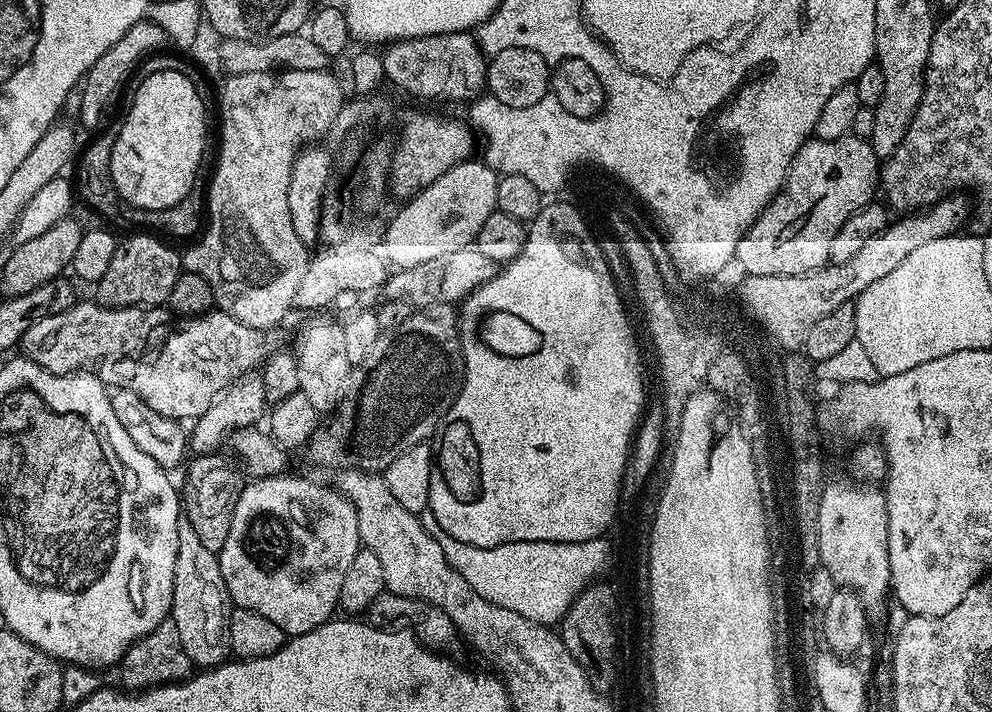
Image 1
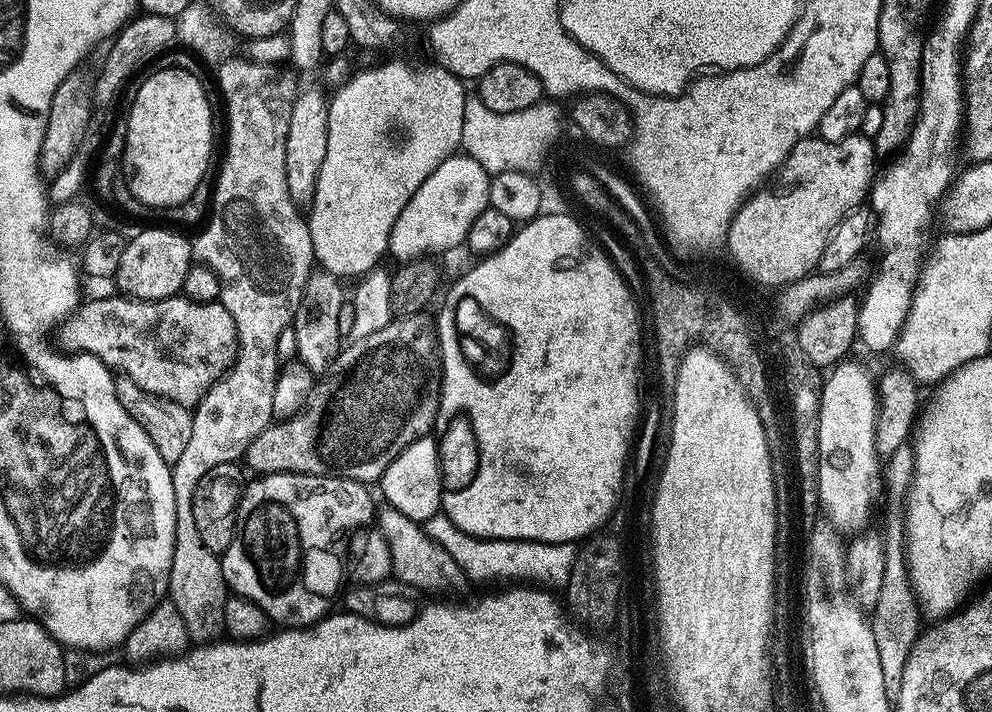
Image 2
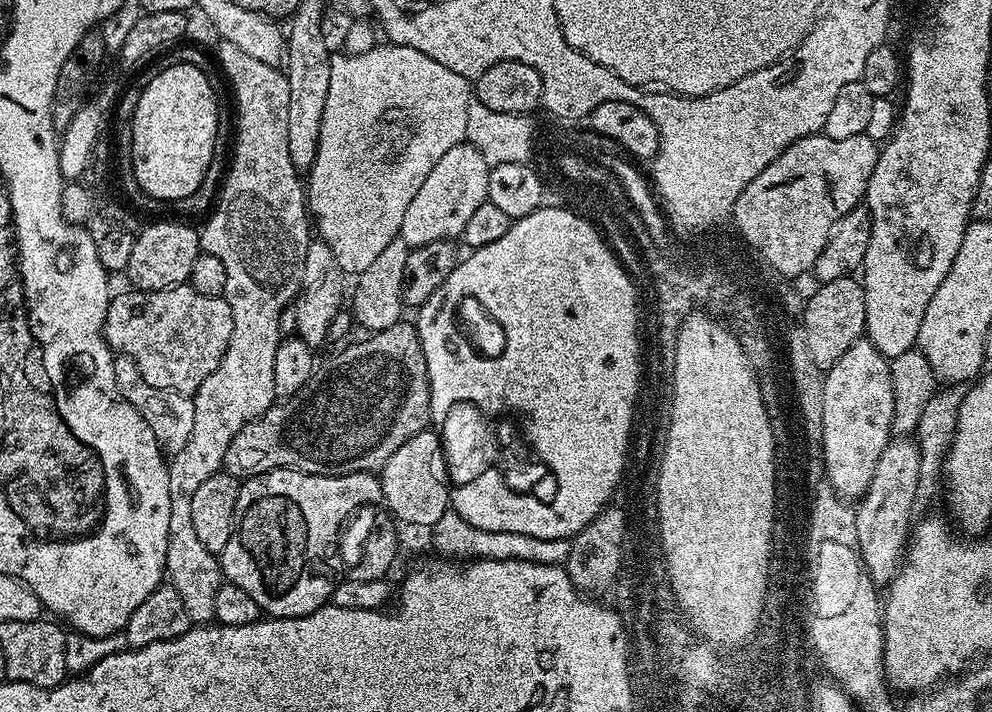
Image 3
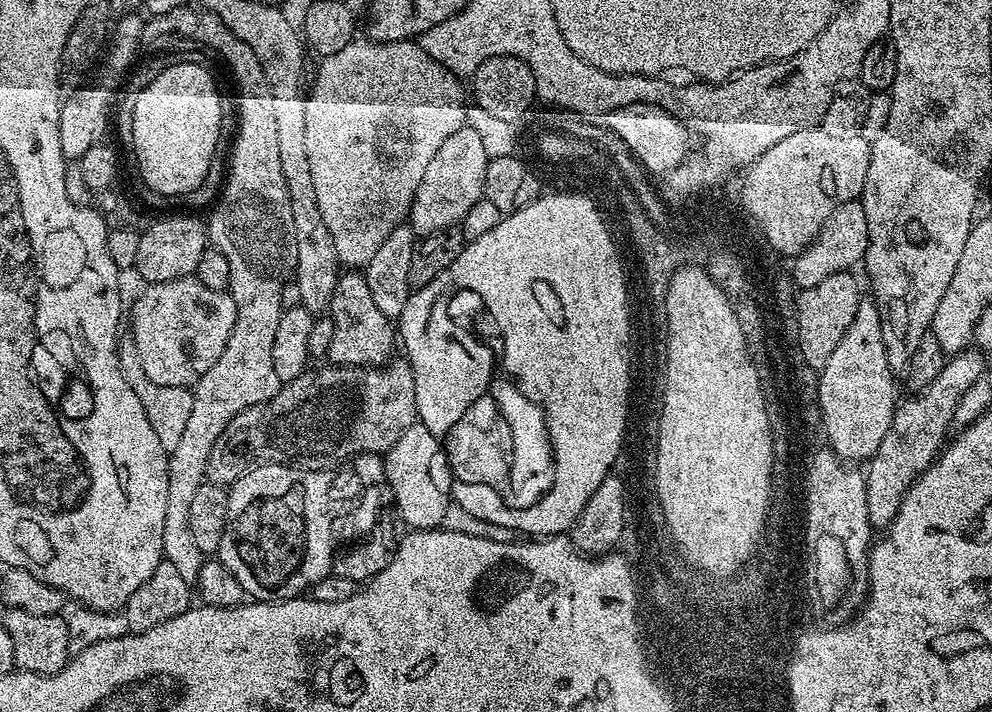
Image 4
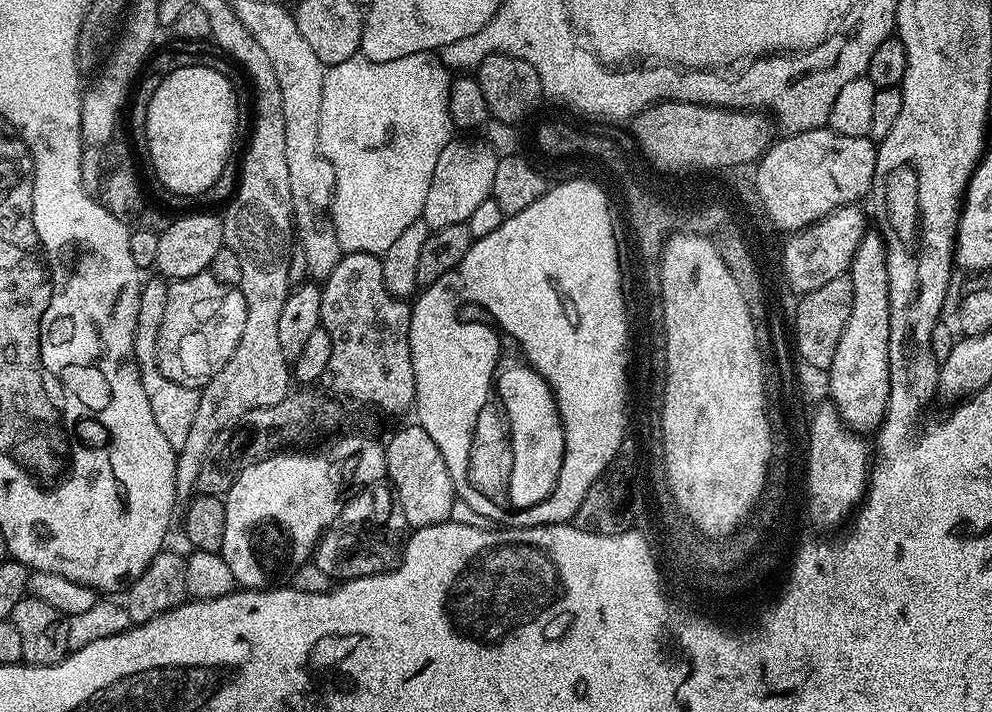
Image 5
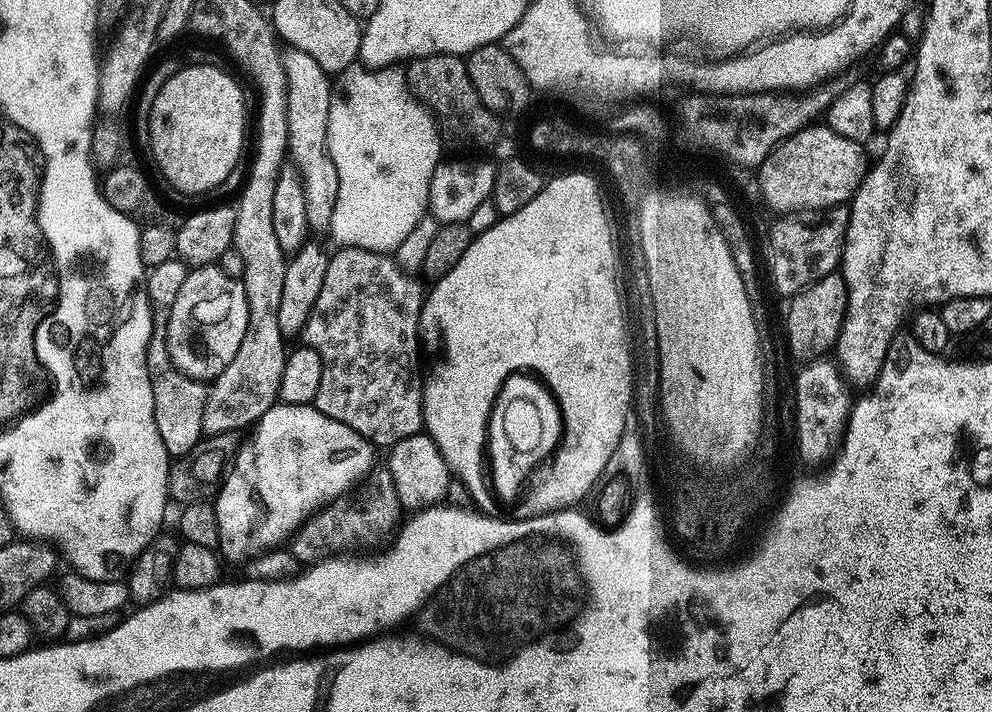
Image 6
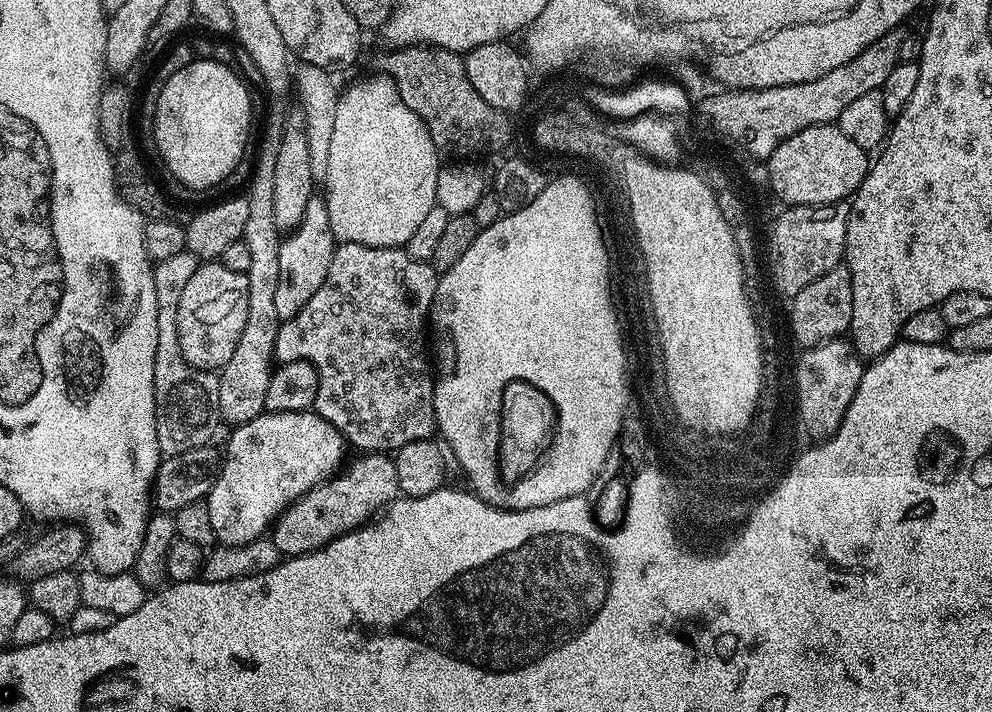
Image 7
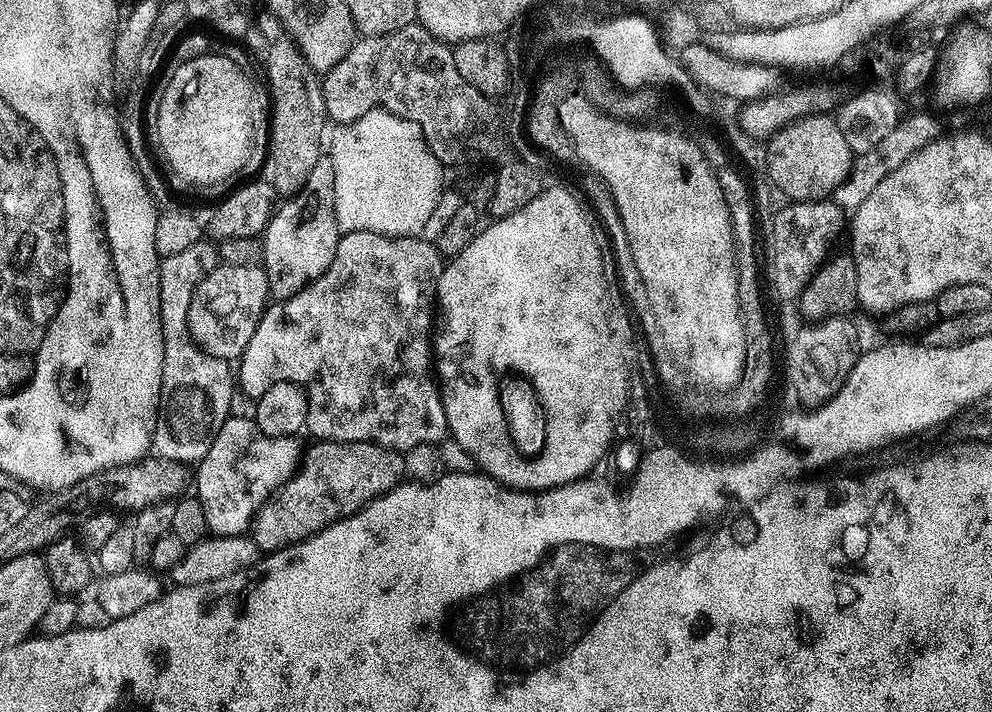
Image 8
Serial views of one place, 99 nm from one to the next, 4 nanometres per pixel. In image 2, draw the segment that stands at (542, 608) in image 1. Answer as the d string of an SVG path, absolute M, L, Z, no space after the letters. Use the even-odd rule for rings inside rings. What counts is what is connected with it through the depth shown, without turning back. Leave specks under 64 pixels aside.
M437 514L423 521L422 527L428 537L436 540L458 562L465 577L472 580L525 580L525 585L545 584L545 589L563 589L572 576L572 567L578 559L577 545L543 544L537 540L483 540L466 534L450 522L450 518Z

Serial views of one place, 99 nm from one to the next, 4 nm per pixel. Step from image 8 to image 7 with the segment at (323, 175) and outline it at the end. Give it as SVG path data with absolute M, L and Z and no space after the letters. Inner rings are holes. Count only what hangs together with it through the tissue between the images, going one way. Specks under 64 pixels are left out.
M313 194L310 202L306 202L306 214L302 214L302 222L292 232L281 239L278 250L278 286L274 286L274 302L281 321L294 318L310 298L318 291L318 286L326 282L326 274L330 274L330 262L334 258L338 241L332 233L327 199Z

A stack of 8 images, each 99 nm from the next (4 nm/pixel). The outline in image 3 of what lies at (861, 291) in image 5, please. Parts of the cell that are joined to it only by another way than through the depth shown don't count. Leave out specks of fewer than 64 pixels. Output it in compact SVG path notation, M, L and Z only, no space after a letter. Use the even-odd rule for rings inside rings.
M862 338L858 342L854 342L854 346L850 346L850 350L846 350L846 354L842 354L842 358L838 358L838 362L834 362L834 366L827 369L824 385L826 386L826 394L824 395L824 405L822 406L822 442L824 443L824 474L829 483L831 491L837 492L846 486L850 486L852 482L858 480L866 480L866 487L870 486L870 480L874 474L874 466L878 466L878 458L882 454L882 450L886 450L888 441L893 435L892 431L892 415L894 414L894 394L890 386L890 370L888 369L889 357L884 356L873 346L871 340Z

